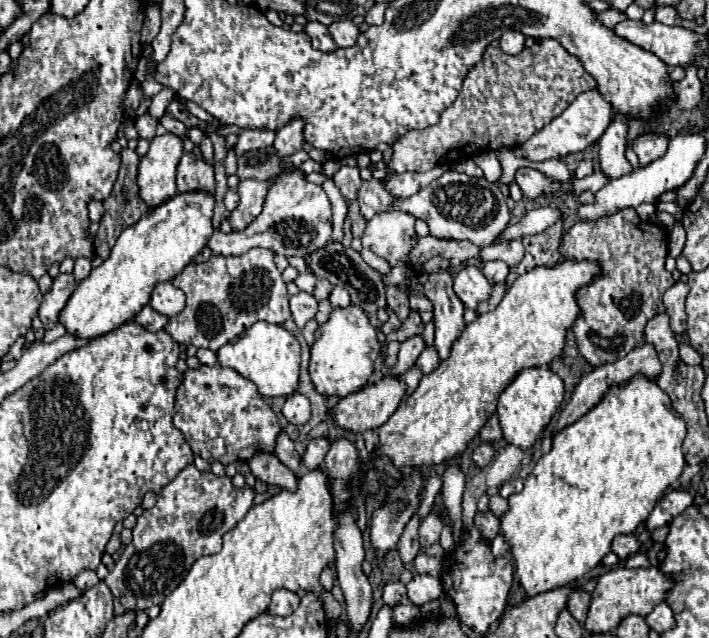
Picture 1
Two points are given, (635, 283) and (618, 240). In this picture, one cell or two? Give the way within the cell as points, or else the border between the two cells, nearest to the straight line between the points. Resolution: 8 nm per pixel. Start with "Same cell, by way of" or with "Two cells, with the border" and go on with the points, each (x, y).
Same cell, by way of (624, 261)

